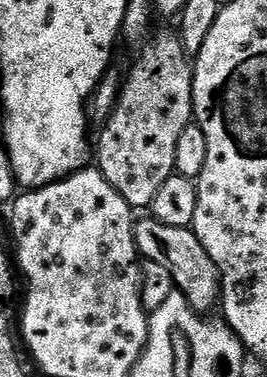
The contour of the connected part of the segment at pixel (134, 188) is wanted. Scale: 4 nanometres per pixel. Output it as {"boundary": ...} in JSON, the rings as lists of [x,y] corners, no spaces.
{"boundary":[[[173,31],[162,32],[151,44],[142,48],[134,69],[126,76],[126,85],[122,88],[122,97],[114,104],[110,112],[110,121],[102,132],[102,141],[96,144],[98,171],[118,188],[118,193],[129,202],[135,210],[149,209],[156,198],[160,186],[168,182],[168,178],[175,175],[176,142],[184,126],[194,120],[194,70],[191,57],[182,49],[182,42]]]}

